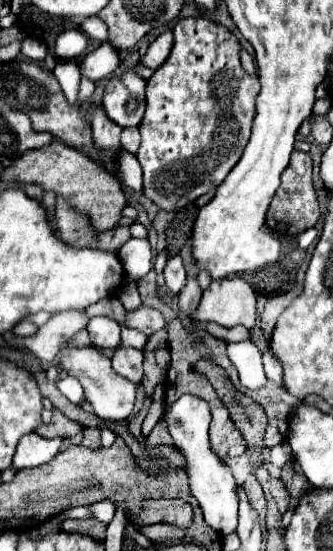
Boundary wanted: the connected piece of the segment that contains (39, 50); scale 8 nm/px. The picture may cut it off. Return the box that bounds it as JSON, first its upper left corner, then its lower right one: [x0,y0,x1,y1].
[22,38,46,62]

